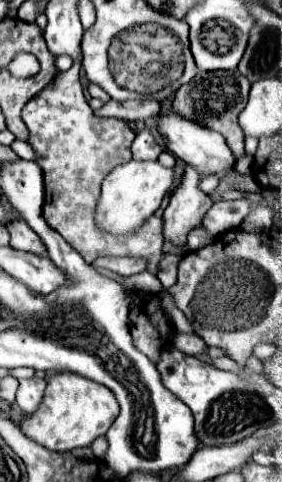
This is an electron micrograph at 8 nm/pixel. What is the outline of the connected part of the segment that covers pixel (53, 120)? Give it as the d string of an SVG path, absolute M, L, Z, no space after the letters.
M81 61L67 72L59 72L53 82L43 88L23 108L23 122L31 136L29 144L37 152L37 164L45 180L43 218L57 230L89 264L99 256L137 256L147 260L147 272L157 274L163 254L161 220L153 214L145 226L129 236L117 236L95 224L95 206L103 178L119 164L131 160L131 142L135 132L127 122L117 118L99 118L93 114L80 83Z

